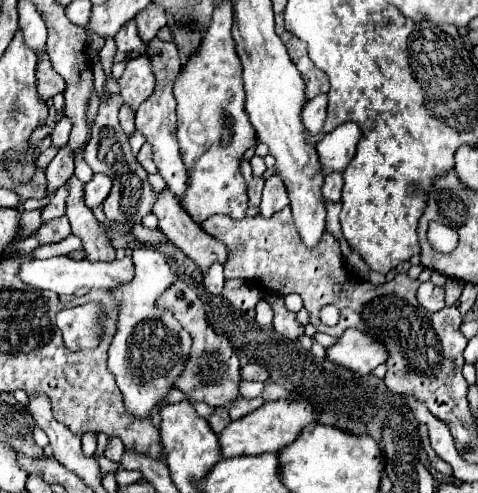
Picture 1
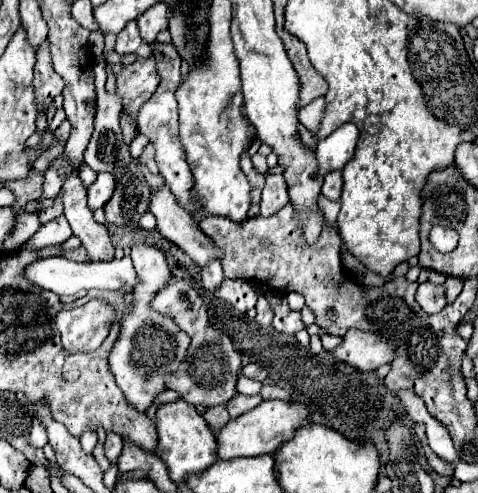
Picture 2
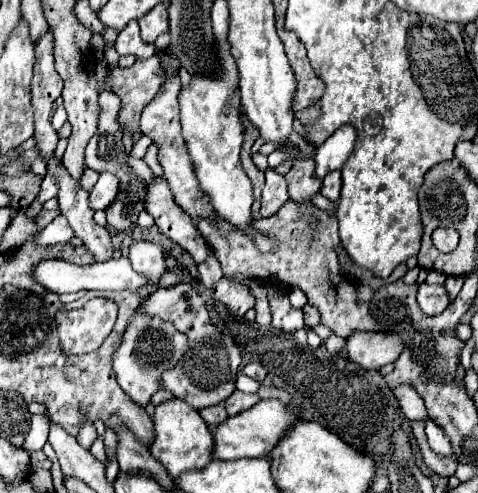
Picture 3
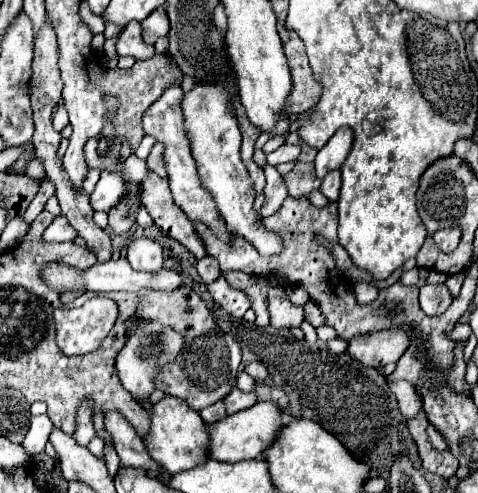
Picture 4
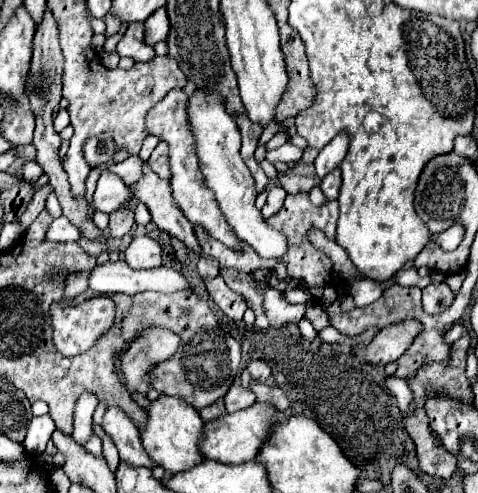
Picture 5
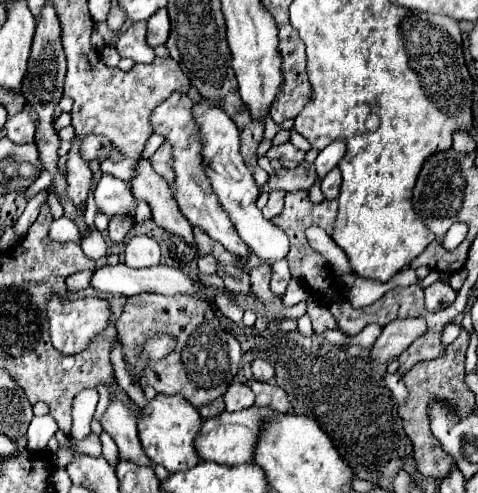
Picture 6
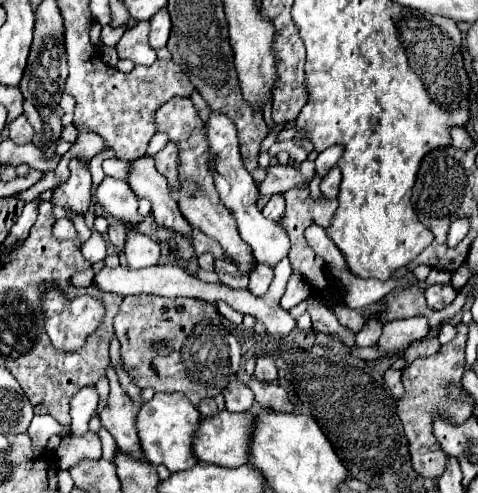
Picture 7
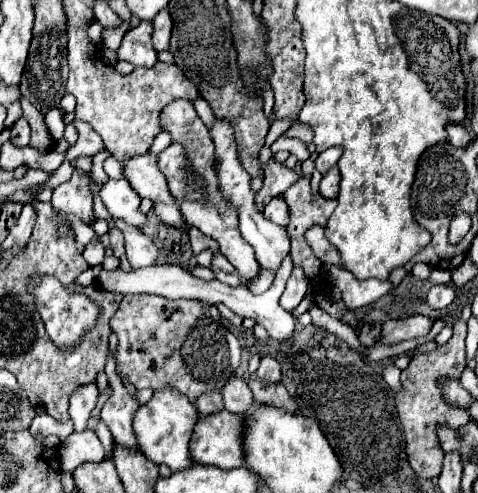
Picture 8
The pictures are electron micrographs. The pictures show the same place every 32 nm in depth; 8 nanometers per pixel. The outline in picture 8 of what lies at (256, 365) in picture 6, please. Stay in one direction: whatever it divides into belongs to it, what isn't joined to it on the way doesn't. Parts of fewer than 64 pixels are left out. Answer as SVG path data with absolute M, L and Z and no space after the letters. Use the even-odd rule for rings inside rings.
M264 356L262 362L260 362L260 368L258 368L258 378L264 380L264 382L280 382L280 364L270 358L270 356Z

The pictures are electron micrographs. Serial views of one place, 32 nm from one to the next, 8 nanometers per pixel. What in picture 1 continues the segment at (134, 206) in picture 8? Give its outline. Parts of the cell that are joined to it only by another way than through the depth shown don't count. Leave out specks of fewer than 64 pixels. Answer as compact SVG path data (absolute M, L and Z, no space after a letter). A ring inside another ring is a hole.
M96 174L94 180L84 186L84 194L86 194L88 208L102 206L102 202L110 194L110 188L112 188L112 178L108 174Z

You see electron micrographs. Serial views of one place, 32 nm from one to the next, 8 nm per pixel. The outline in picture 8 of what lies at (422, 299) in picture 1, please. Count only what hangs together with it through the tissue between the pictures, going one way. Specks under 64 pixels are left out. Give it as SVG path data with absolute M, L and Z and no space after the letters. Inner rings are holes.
M442 284L442 286L432 286L432 288L430 288L426 302L428 302L430 308L442 310L442 308L450 306L450 304L454 302L454 298L456 298L454 288L452 288L450 284Z

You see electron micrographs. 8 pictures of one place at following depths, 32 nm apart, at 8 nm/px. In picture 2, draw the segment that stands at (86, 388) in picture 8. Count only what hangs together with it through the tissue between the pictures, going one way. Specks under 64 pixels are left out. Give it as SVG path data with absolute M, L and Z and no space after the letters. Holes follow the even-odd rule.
M86 428L82 434L80 434L80 444L82 444L82 448L86 450L86 452L90 452L92 454L92 450L94 450L94 446L96 446L96 430L92 430L92 428Z

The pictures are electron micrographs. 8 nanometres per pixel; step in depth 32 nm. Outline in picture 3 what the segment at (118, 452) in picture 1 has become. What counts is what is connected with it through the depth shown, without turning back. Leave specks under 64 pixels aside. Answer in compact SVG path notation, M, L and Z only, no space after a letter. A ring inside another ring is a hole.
M107 429L103 436L103 440L104 440L105 452L107 457L116 456L118 440L114 432Z

